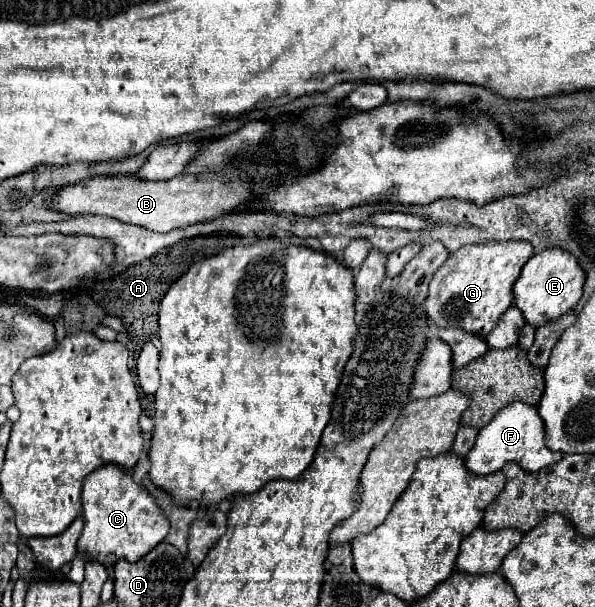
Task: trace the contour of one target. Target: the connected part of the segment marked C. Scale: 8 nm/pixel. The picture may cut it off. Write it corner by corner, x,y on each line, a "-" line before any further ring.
116,463
102,465
84,479
82,489
84,507
84,531
78,541
80,553
94,557
102,565
116,563
118,559
138,561
150,549
154,549
170,531
168,517
160,513
156,499
144,485
134,483
132,473

